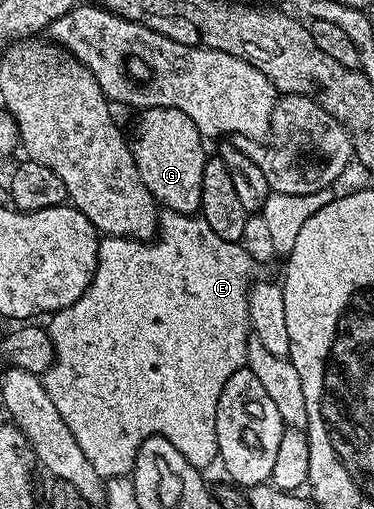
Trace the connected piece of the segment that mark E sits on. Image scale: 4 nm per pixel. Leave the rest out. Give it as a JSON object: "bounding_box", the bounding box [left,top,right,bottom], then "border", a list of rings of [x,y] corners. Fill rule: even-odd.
{"bounding_box":[42,210,254,481],"border":[[[161,210],[159,212],[158,234],[151,241],[140,239],[104,237],[100,240],[98,249],[98,265],[86,293],[74,301],[66,309],[55,312],[47,320],[46,330],[52,339],[53,361],[42,375],[46,393],[50,393],[50,401],[62,413],[62,421],[66,421],[67,428],[78,441],[78,449],[86,453],[86,461],[94,465],[94,473],[107,481],[131,476],[135,465],[139,447],[152,435],[160,435],[178,449],[190,465],[199,469],[206,469],[213,462],[217,462],[218,433],[216,432],[216,414],[218,413],[218,397],[222,397],[222,389],[226,389],[226,381],[234,377],[248,362],[248,341],[250,338],[250,324],[248,322],[248,289],[253,278],[252,267],[254,261],[246,253],[246,249],[239,243],[222,241],[210,225],[206,225],[203,217],[193,215],[179,215],[176,212]]]}

